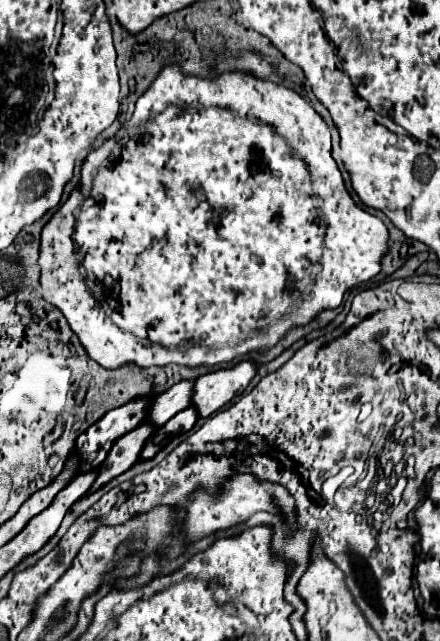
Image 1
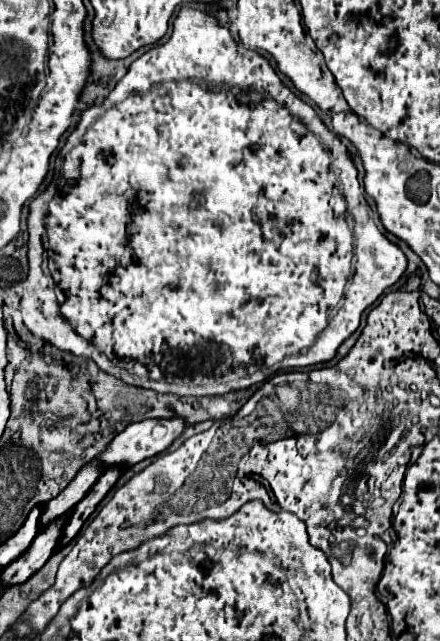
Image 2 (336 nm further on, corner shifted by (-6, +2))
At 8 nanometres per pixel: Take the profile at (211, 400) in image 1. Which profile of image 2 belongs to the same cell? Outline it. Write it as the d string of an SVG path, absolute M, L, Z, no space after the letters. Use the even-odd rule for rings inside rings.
M149 418L129 424L99 456L105 466L133 466L165 452L185 430L185 418Z

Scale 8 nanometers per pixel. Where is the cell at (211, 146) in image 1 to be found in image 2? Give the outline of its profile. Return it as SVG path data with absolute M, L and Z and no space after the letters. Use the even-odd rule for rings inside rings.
M183 8L181 12L179 12L179 16L175 18L175 22L173 22L173 34L171 34L171 38L165 42L165 44L161 44L161 46L155 46L155 48L151 48L149 52L145 52L139 60L135 60L131 66L129 66L129 72L125 74L125 78L115 86L115 90L107 96L107 100L103 102L103 106L93 106L93 108L89 108L89 110L85 110L81 115L80 122L69 134L69 138L67 138L67 144L61 148L61 152L59 152L58 158L56 158L56 168L64 163L64 157L67 154L67 158L65 158L65 166L63 166L63 178L59 180L59 188L57 188L57 181L60 177L62 177L62 172L55 173L53 182L46 188L43 194L39 194L33 202L31 202L31 212L29 212L29 218L27 218L27 230L29 230L29 274L27 274L27 280L23 282L23 286L19 288L19 296L21 296L21 310L23 310L23 322L25 322L25 326L35 334L35 336L39 336L39 338L43 338L43 340L47 340L47 342L51 342L53 346L57 346L57 348L61 348L61 350L67 350L67 352L71 352L71 354L75 354L75 356L83 356L83 358L91 358L103 372L107 372L107 374L113 374L113 376L117 376L117 378L121 378L125 384L133 384L133 386L141 386L141 388L151 388L151 390L157 390L157 392L171 392L171 394L179 394L179 396L195 396L195 398L199 398L199 396L215 396L215 394L227 394L227 392L231 392L231 390L239 390L239 388L247 388L247 386L251 386L251 384L255 384L251 378L255 376L255 372L265 372L265 370L269 370L269 368L273 368L273 364L277 364L279 360L293 360L299 368L305 368L305 366L311 366L311 364L319 364L319 362L327 362L327 360L331 360L333 356L335 356L335 352L337 352L337 348L339 348L339 344L345 340L345 338L349 338L355 330L357 330L357 326L359 326L359 318L361 318L361 312L367 308L367 306L371 306L383 292L385 292L385 288L389 288L389 286L393 286L399 278L401 278L401 274L403 274L403 270L405 270L405 266L407 266L407 258L405 258L405 254L401 252L401 248L395 244L395 242L391 242L377 226L375 226L375 222L367 222L367 224L355 224L355 222L351 222L351 214L347 214L347 202L343 202L343 188L347 188L347 200L349 200L349 210L353 210L355 206L359 206L359 204L367 204L365 202L365 198L363 198L363 194L361 194L361 186L359 186L359 180L357 180L357 170L355 170L355 166L353 166L353 162L351 162L351 158L349 158L349 152L347 152L347 148L341 144L341 140L333 134L333 132L329 132L327 130L327 126L321 122L321 118L317 116L317 112L309 106L309 104L305 104L301 98L297 98L281 80L279 80L279 76L275 74L275 70L271 68L271 64L269 64L269 60L267 58L263 58L259 52L251 52L251 50L243 50L243 48L239 48L237 46L237 42L233 40L233 36L231 36L231 32L227 30L227 28L223 28L223 26L219 26L217 24L217 20L215 18L211 18L211 16L207 16L207 14L203 14L203 12L199 12L199 10L189 10L189 8ZM181 78L191 78L191 80L199 80L199 82L167 82L167 80L181 80ZM163 82L163 86L155 86L155 84L161 84ZM203 82L209 82L209 86L203 86ZM133 84L143 84L143 86L137 86L137 90L147 90L147 88L151 88L151 90L147 90L147 94L137 94L137 92L133 92ZM133 94L133 96L131 96ZM131 96L131 98L129 98ZM125 98L125 100L123 100ZM115 104L119 104L119 106L115 106ZM111 106L111 110L107 110ZM103 114L103 116L101 116ZM101 116L101 118L99 118ZM201 122L215 122L215 124L201 124ZM93 124L93 126L91 126ZM89 128L89 130L88 130ZM207 134L209 134L209 140L207 140ZM83 138L83 140L81 140ZM81 140L81 142L79 142ZM73 148L73 150L71 150ZM209 148L213 148L213 150L209 150ZM71 150L71 152L69 152ZM69 152L69 154L67 154ZM251 158L259 158L259 162L251 162ZM203 166L203 168L201 168ZM159 176L159 178L157 178ZM55 190L57 190L57 194L55 194ZM55 194L55 196L53 196ZM53 198L53 200L51 200ZM51 200L51 202L49 202ZM143 204L147 204L147 206L143 206ZM47 206L49 206L49 216L47 216ZM45 224L47 224L47 248L53 252L53 258L51 258L51 264L49 264L49 270L51 270L51 274L47 274L47 270L45 270L45 266L43 266L43 262L45 262L45 258L43 258L43 252L45 252L45 248L43 248L43 234L45 234ZM225 224L227 224L227 228L229 228L229 232L231 234L223 234L223 230L219 230L219 228L225 228ZM351 230L355 230L355 236L353 236L353 232ZM233 232L241 232L241 234L233 234ZM353 238L353 240L351 240ZM355 246L355 254L353 254L352 250ZM352 258L353 258L353 276L351 276L352 269ZM161 260L161 262L159 262ZM351 276L351 278L350 278ZM53 278L55 278L55 282L53 282ZM349 280L349 282L347 282ZM347 283L347 288L345 285ZM55 284L57 284L57 292L59 292L59 302L57 302L57 298L55 298ZM344 289L347 290L347 294L344 294ZM341 301L341 302L340 302ZM279 302L285 302L285 304L279 304ZM61 304L61 306L59 306ZM339 304L339 310L331 316L331 312L329 310L335 308ZM59 308L63 310L63 314L59 312ZM305 310L305 312L303 312ZM65 318L71 322L67 322ZM213 320L213 322L211 322ZM75 328L75 330L73 330ZM79 332L79 334L77 334ZM319 334L321 334L321 338L319 338ZM83 336L83 338L81 338ZM209 336L211 336L211 340L209 340ZM315 338L317 338L317 344L313 344L315 342ZM87 340L89 342L87 342ZM99 346L99 348L97 348ZM285 348L285 350L283 350ZM99 350L103 350L113 362L119 362L119 366L123 366L123 368L127 368L127 370L131 370L131 372L135 372L135 374L149 374L151 378L155 378L155 380L151 380L149 376L135 376L135 374L131 374L131 372L127 372L127 370L123 370L123 368L119 368L117 364L113 364L103 352L99 352ZM243 354L245 354L245 358L243 358ZM241 356L241 358L239 358ZM253 360L253 362L251 362Z

